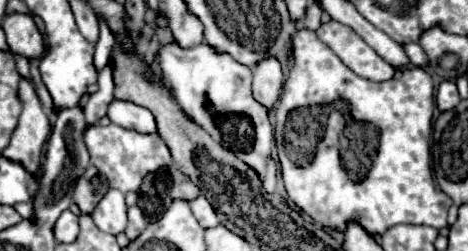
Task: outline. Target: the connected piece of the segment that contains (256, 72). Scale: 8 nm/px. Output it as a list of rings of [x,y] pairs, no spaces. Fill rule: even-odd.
[[[267,57],[253,69],[253,97],[265,107],[273,107],[281,95],[283,71],[277,57]]]

